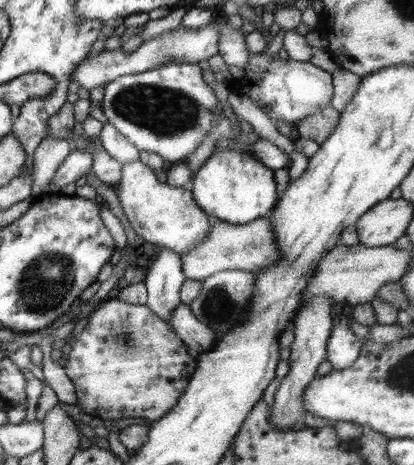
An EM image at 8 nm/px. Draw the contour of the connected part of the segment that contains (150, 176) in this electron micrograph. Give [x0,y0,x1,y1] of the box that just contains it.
[117,160,210,255]

